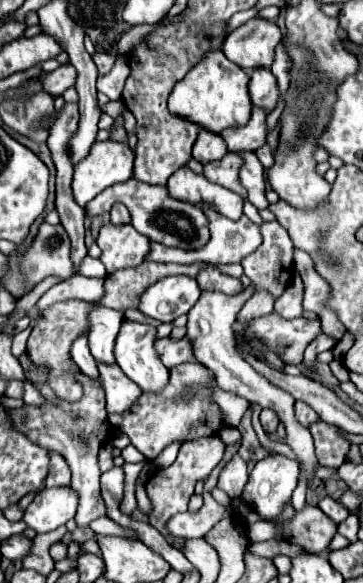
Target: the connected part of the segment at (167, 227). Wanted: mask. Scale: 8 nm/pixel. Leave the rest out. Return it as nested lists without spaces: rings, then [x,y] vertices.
[[[130,178],[128,182],[120,182],[114,184],[110,188],[106,188],[104,192],[100,192],[92,202],[88,202],[86,212],[90,216],[98,216],[106,210],[112,208],[112,204],[122,202],[132,216],[132,226],[142,232],[144,236],[148,236],[150,240],[156,240],[164,246],[174,246],[174,248],[184,248],[184,250],[196,250],[202,248],[210,234],[208,234],[208,226],[206,226],[206,216],[202,214],[202,210],[198,210],[192,204],[174,200],[166,194],[164,186],[154,186],[154,184],[146,184],[140,182],[136,178]]]

